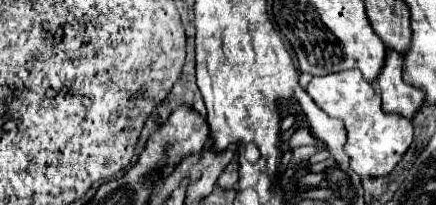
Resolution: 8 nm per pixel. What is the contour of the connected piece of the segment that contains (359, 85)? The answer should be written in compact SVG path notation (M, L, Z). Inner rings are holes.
M341 71L325 77L313 77L307 85L307 93L311 99L329 115L337 117L347 127L347 143L345 151L351 157L351 169L365 177L381 177L389 175L393 167L401 161L403 153L409 149L413 141L413 125L409 119L401 115L387 115L381 111L381 95L379 91L367 83L361 71Z

